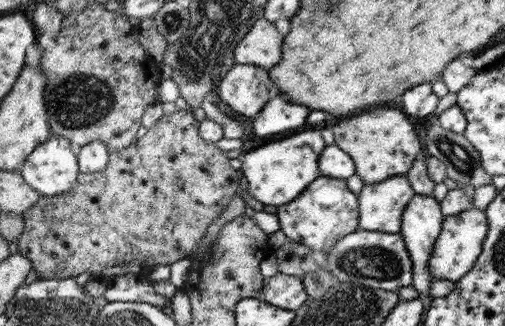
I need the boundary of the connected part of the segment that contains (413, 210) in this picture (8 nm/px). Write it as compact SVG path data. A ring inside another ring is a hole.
M414 193L414 197L410 203L405 207L405 212L402 218L400 234L406 243L408 253L412 259L413 269L413 286L418 291L418 294L430 294L431 283L434 278L430 275L428 269L428 259L432 257L432 247L436 243L438 235L442 230L443 215L441 214L441 207L433 197L433 195L420 195Z

